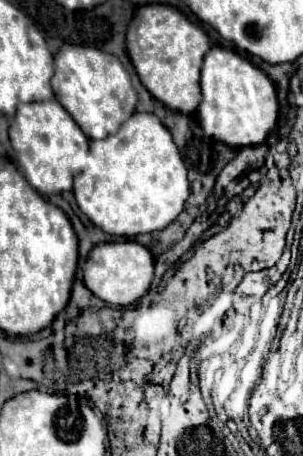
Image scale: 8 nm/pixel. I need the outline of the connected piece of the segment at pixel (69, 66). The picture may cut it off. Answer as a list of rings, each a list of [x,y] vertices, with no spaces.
[[[65,43],[55,53],[53,65],[55,73],[51,77],[51,87],[55,99],[69,111],[89,139],[105,139],[117,133],[125,119],[135,111],[137,93],[131,85],[129,73],[115,55],[97,47]]]

